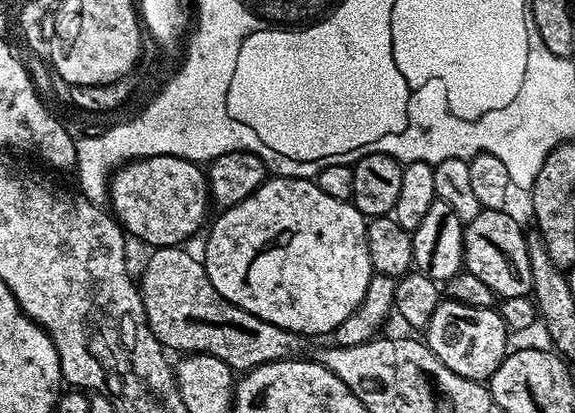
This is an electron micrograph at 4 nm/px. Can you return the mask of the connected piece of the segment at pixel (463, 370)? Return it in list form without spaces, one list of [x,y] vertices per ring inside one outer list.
[[[444,299],[439,302],[436,312],[429,319],[429,325],[424,329],[425,343],[450,371],[462,378],[481,383],[489,380],[502,363],[504,358],[502,338],[505,335],[508,335],[507,328],[504,326],[503,320],[495,308],[472,307],[451,299]]]

